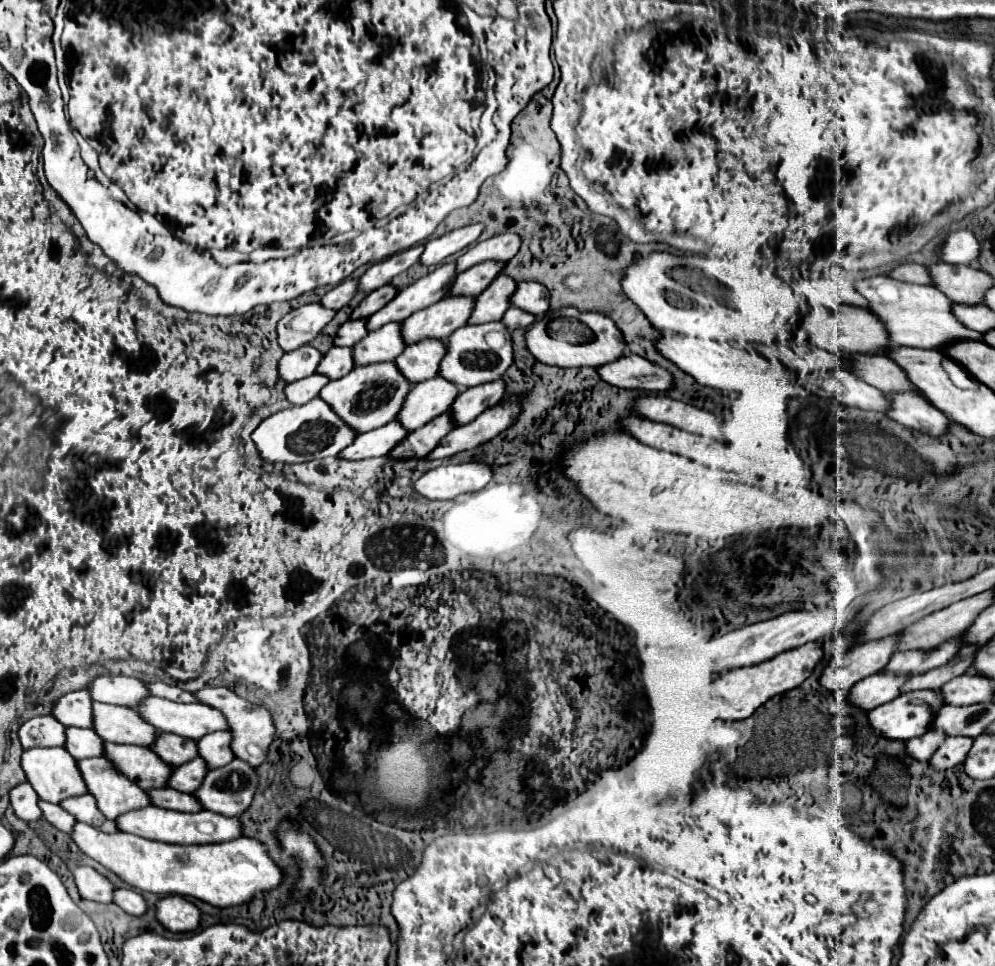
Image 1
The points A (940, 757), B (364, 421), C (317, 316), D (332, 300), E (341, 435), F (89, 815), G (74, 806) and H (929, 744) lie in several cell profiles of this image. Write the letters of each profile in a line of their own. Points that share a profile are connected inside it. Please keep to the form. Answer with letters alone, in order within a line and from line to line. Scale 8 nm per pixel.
A
B
C
D
E
F G
H

